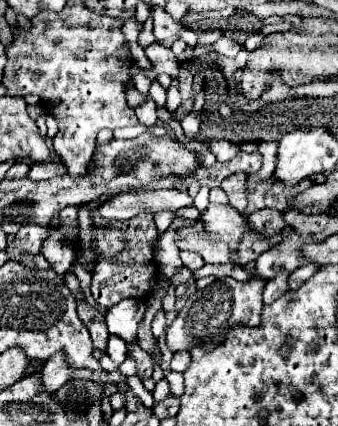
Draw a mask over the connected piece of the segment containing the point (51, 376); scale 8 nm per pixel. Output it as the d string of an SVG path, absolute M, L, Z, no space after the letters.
M55 353L41 369L39 377L41 377L41 385L45 389L45 393L55 393L65 381L71 379L73 369L69 369L63 361L63 353Z

